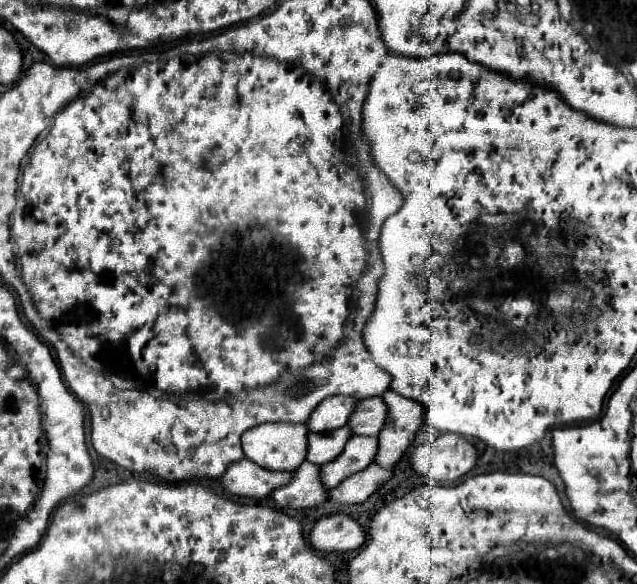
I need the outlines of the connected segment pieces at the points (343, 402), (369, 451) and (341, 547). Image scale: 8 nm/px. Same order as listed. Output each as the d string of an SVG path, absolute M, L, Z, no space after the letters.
M344 395L328 397L314 409L314 413L306 425L314 433L332 431L332 429L348 423L348 417L354 413L356 405L358 405L356 397L344 397Z
M352 435L346 443L346 449L336 461L330 461L322 467L322 483L328 489L334 489L344 479L348 479L352 473L358 473L360 469L368 467L378 451L378 439L376 437L360 437Z
M336 513L322 517L314 525L310 533L310 543L316 551L326 551L326 553L354 551L366 543L366 531L350 515Z

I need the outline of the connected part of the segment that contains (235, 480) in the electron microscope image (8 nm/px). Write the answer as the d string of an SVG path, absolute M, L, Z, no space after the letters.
M242 459L228 467L228 471L220 477L220 483L232 495L264 499L274 489L288 485L292 477L294 475L288 471L268 471L250 459Z

